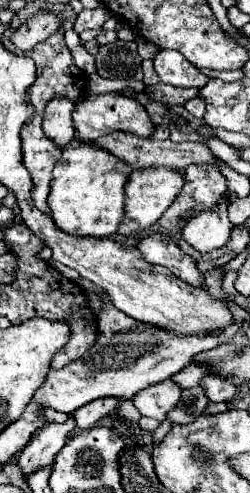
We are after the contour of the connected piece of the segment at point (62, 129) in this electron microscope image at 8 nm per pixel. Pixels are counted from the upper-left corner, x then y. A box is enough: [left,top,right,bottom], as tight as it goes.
[43,99,75,149]

